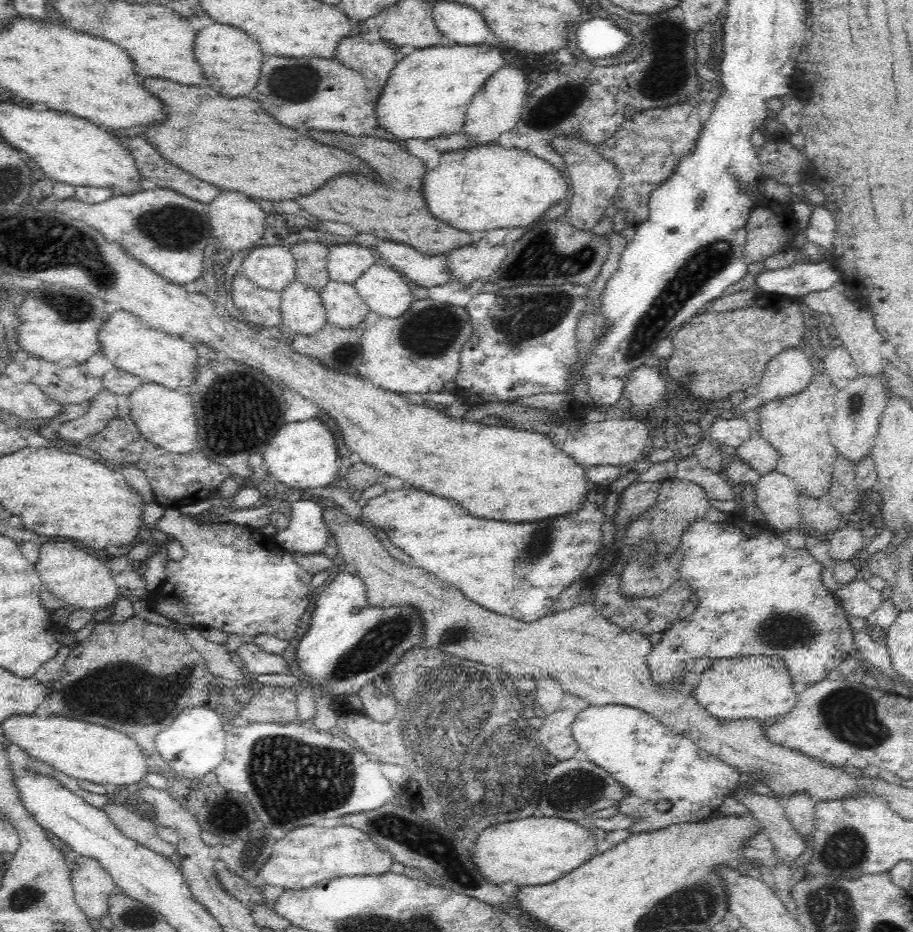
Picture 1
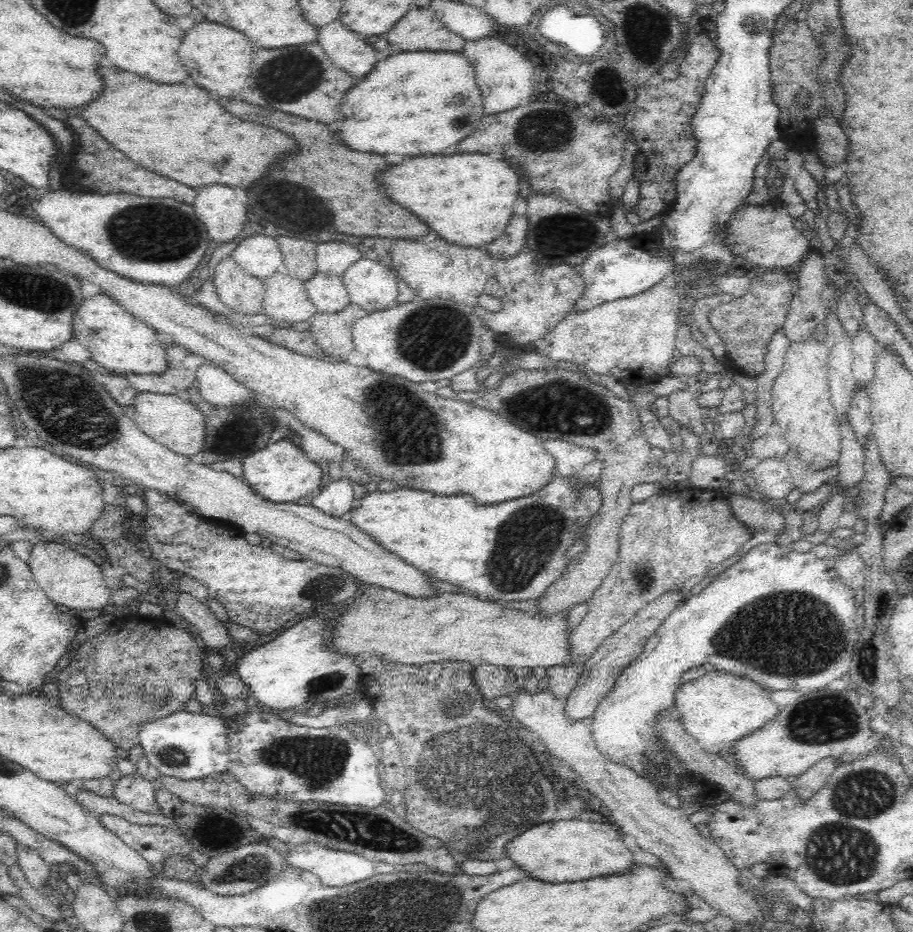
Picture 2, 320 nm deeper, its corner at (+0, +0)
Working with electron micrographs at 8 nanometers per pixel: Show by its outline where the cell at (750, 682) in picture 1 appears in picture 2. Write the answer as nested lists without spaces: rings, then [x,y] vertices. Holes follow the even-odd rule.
[[[706,670],[698,680],[686,682],[675,692],[675,713],[680,717],[684,730],[706,750],[706,752],[725,754],[737,739],[752,734],[776,717],[776,704],[764,694],[764,689],[748,679],[725,672]]]

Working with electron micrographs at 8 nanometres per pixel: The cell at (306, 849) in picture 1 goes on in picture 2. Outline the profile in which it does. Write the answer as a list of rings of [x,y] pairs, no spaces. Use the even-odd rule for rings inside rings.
[[[312,843],[293,847],[285,865],[314,872],[324,886],[346,886],[374,876],[375,861]]]

